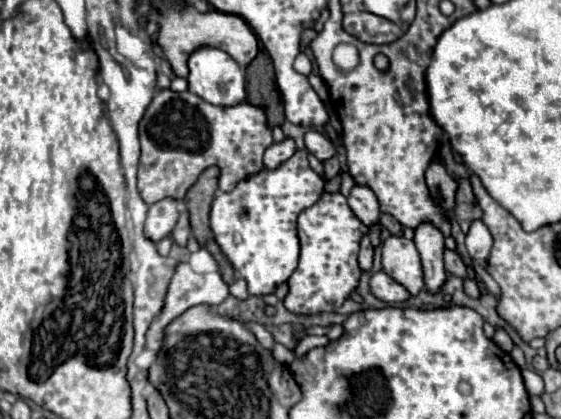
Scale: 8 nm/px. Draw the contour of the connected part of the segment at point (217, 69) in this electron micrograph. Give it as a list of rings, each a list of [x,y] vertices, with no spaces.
[[[201,46],[189,56],[189,92],[197,94],[209,104],[215,106],[233,106],[245,100],[245,70],[223,50],[213,46]]]

